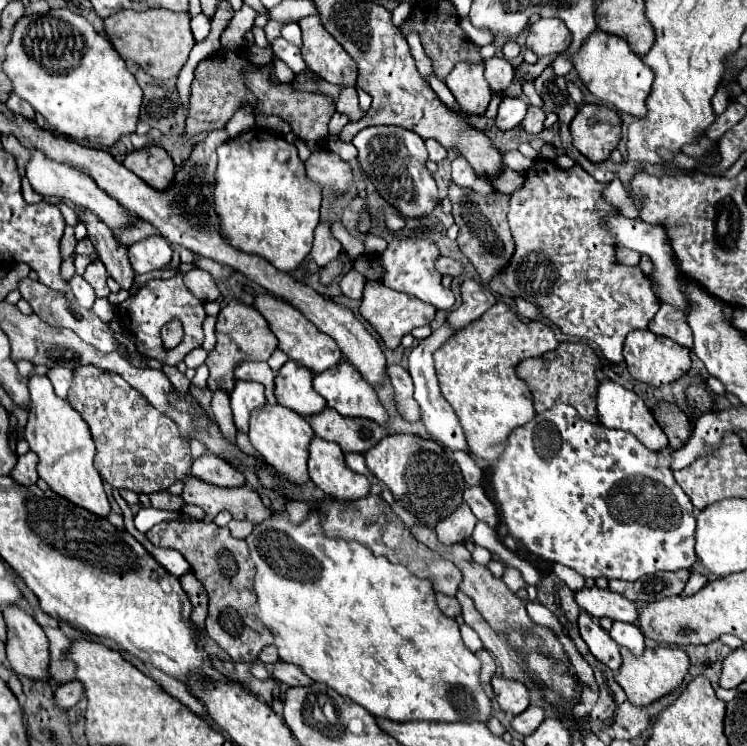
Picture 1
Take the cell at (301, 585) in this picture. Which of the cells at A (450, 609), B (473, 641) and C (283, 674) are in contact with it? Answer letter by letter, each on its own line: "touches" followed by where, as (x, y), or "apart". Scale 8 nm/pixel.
A: touches (440, 610)
B: touches (464, 642)
C: touches (298, 667)

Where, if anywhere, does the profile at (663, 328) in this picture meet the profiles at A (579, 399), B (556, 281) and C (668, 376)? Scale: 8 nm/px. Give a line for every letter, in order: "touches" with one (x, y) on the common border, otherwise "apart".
A: apart
B: touches (654, 315)
C: touches (670, 338)

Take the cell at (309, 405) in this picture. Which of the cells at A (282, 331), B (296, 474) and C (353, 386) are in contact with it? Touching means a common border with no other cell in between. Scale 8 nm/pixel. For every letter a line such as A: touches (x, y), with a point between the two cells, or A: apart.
A: touches (301, 365)
B: touches (291, 410)
C: touches (318, 392)

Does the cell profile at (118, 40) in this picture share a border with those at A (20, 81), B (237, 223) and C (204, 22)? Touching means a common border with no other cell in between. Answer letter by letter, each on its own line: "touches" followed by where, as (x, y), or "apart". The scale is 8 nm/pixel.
A: touches (114, 46)
B: apart
C: touches (192, 30)

